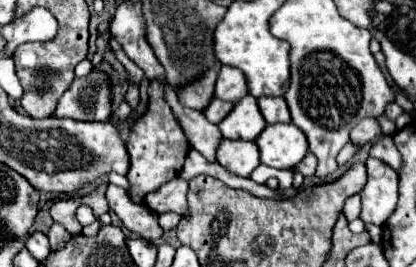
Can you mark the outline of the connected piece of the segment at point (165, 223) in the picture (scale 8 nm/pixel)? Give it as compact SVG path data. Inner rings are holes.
M166 212L166 214L160 214L160 216L158 216L158 224L160 224L160 228L162 228L164 232L176 228L178 222L180 222L180 216L174 214L174 212Z

